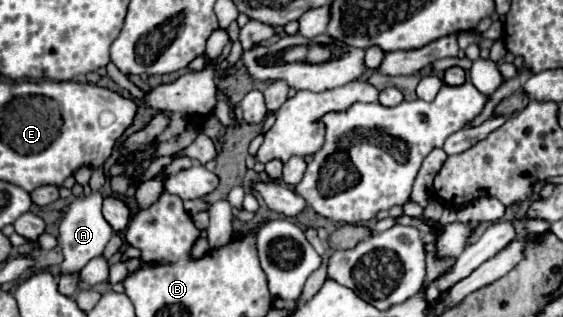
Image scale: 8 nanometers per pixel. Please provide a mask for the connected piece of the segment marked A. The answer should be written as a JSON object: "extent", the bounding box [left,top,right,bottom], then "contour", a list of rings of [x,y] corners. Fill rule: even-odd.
{"extent":[58,192,114,274],"contour":[[[90,192],[90,194],[80,194],[72,200],[68,206],[66,214],[62,216],[60,222],[60,234],[58,234],[58,244],[62,246],[64,252],[64,262],[62,262],[62,274],[72,274],[80,272],[92,258],[102,256],[108,240],[112,238],[114,230],[102,216],[102,202],[104,196],[100,192]]]}

